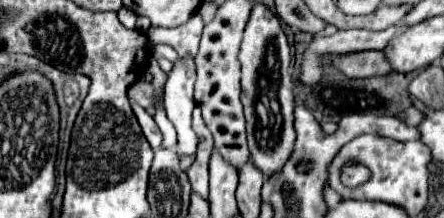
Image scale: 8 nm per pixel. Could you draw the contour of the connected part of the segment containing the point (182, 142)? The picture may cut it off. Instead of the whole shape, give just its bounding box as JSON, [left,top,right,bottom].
[164,57,198,157]

